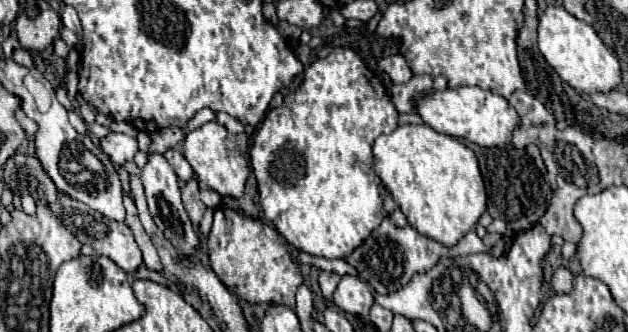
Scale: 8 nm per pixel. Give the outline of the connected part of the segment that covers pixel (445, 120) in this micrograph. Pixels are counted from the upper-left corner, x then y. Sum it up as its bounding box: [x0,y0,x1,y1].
[416,86,520,146]

